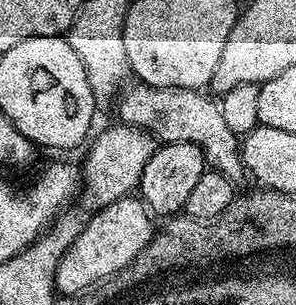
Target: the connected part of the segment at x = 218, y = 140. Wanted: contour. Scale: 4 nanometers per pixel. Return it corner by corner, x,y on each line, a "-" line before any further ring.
130,83
117,98
117,120
123,125
143,129
145,133
153,133
162,143
196,144
202,148
207,162
212,163
217,172
235,183
241,182
244,166
239,134
225,125
221,104
213,96
210,98
206,95
197,89
157,89
151,85

